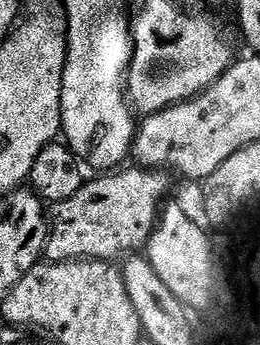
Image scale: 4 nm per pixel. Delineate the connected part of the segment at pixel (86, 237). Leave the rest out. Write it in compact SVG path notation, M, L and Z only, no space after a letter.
M140 166L126 167L124 170L113 170L108 174L101 174L98 180L82 183L79 191L71 198L67 198L67 202L59 202L52 205L51 211L47 216L47 235L45 238L44 259L49 262L72 262L75 260L100 260L102 262L116 261L116 256L120 258L128 257L130 254L137 254L148 245L149 236L153 233L153 229L159 219L159 213L162 211L163 205L166 203L165 195L169 192L169 184L165 180L161 180L162 173L157 170L150 170Z

